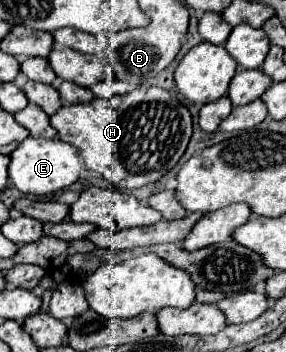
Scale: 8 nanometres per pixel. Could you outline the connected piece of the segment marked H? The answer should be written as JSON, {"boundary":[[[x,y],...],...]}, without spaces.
{"boundary":[[[137,87],[127,95],[115,95],[111,99],[93,99],[93,103],[81,103],[81,105],[63,105],[53,117],[51,125],[55,127],[57,139],[77,147],[79,159],[85,162],[85,167],[91,171],[97,171],[106,180],[102,186],[106,189],[131,189],[131,187],[143,187],[147,183],[157,181],[167,171],[175,167],[179,157],[185,153],[187,143],[191,139],[191,113],[189,109],[169,91],[161,87]]]}

